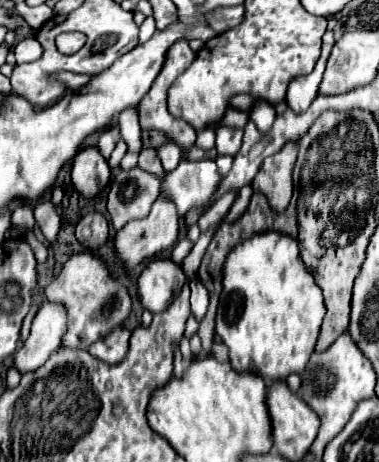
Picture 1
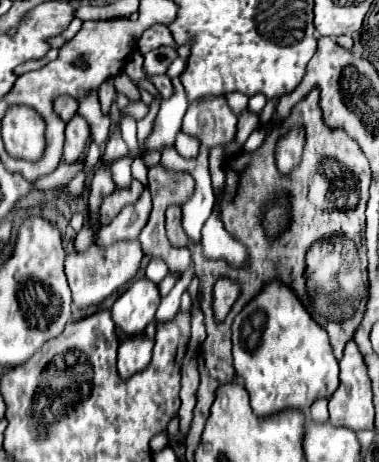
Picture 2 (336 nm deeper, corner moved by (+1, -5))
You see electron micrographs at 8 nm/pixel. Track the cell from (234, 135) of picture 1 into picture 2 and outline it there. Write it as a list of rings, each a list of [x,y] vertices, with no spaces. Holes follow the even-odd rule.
[[[203,97],[189,105],[181,131],[197,137],[203,147],[225,147],[235,139],[237,117],[225,97]]]

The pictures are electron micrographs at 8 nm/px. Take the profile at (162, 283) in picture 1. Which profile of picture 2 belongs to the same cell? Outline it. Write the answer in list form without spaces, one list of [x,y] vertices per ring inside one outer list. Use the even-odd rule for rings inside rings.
[[[149,279],[135,281],[113,305],[111,317],[115,325],[127,335],[143,333],[149,323],[155,321],[161,293]]]

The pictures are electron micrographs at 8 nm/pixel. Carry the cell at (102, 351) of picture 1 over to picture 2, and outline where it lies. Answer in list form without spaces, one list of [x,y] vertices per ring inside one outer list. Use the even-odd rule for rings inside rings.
[[[131,335],[119,341],[117,349],[117,371],[123,379],[129,379],[133,373],[149,365],[153,351],[153,339],[145,335]]]

